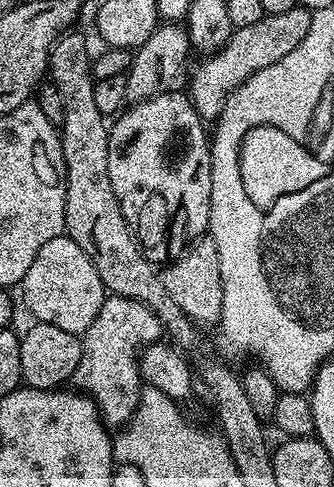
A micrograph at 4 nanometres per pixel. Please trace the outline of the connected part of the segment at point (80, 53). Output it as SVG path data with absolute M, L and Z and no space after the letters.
M77 29L60 36L53 44L49 51L47 75L50 80L53 78L52 86L59 96L59 111L63 116L59 130L65 162L64 234L87 253L109 295L127 297L147 305L163 324L164 334L170 335L168 338L173 347L186 349L195 346L198 328L185 316L183 309L171 301L162 276L158 272L156 275L152 265L145 260L146 252L123 217L115 189L111 189L111 173L107 169L110 124L95 105L91 54Z

